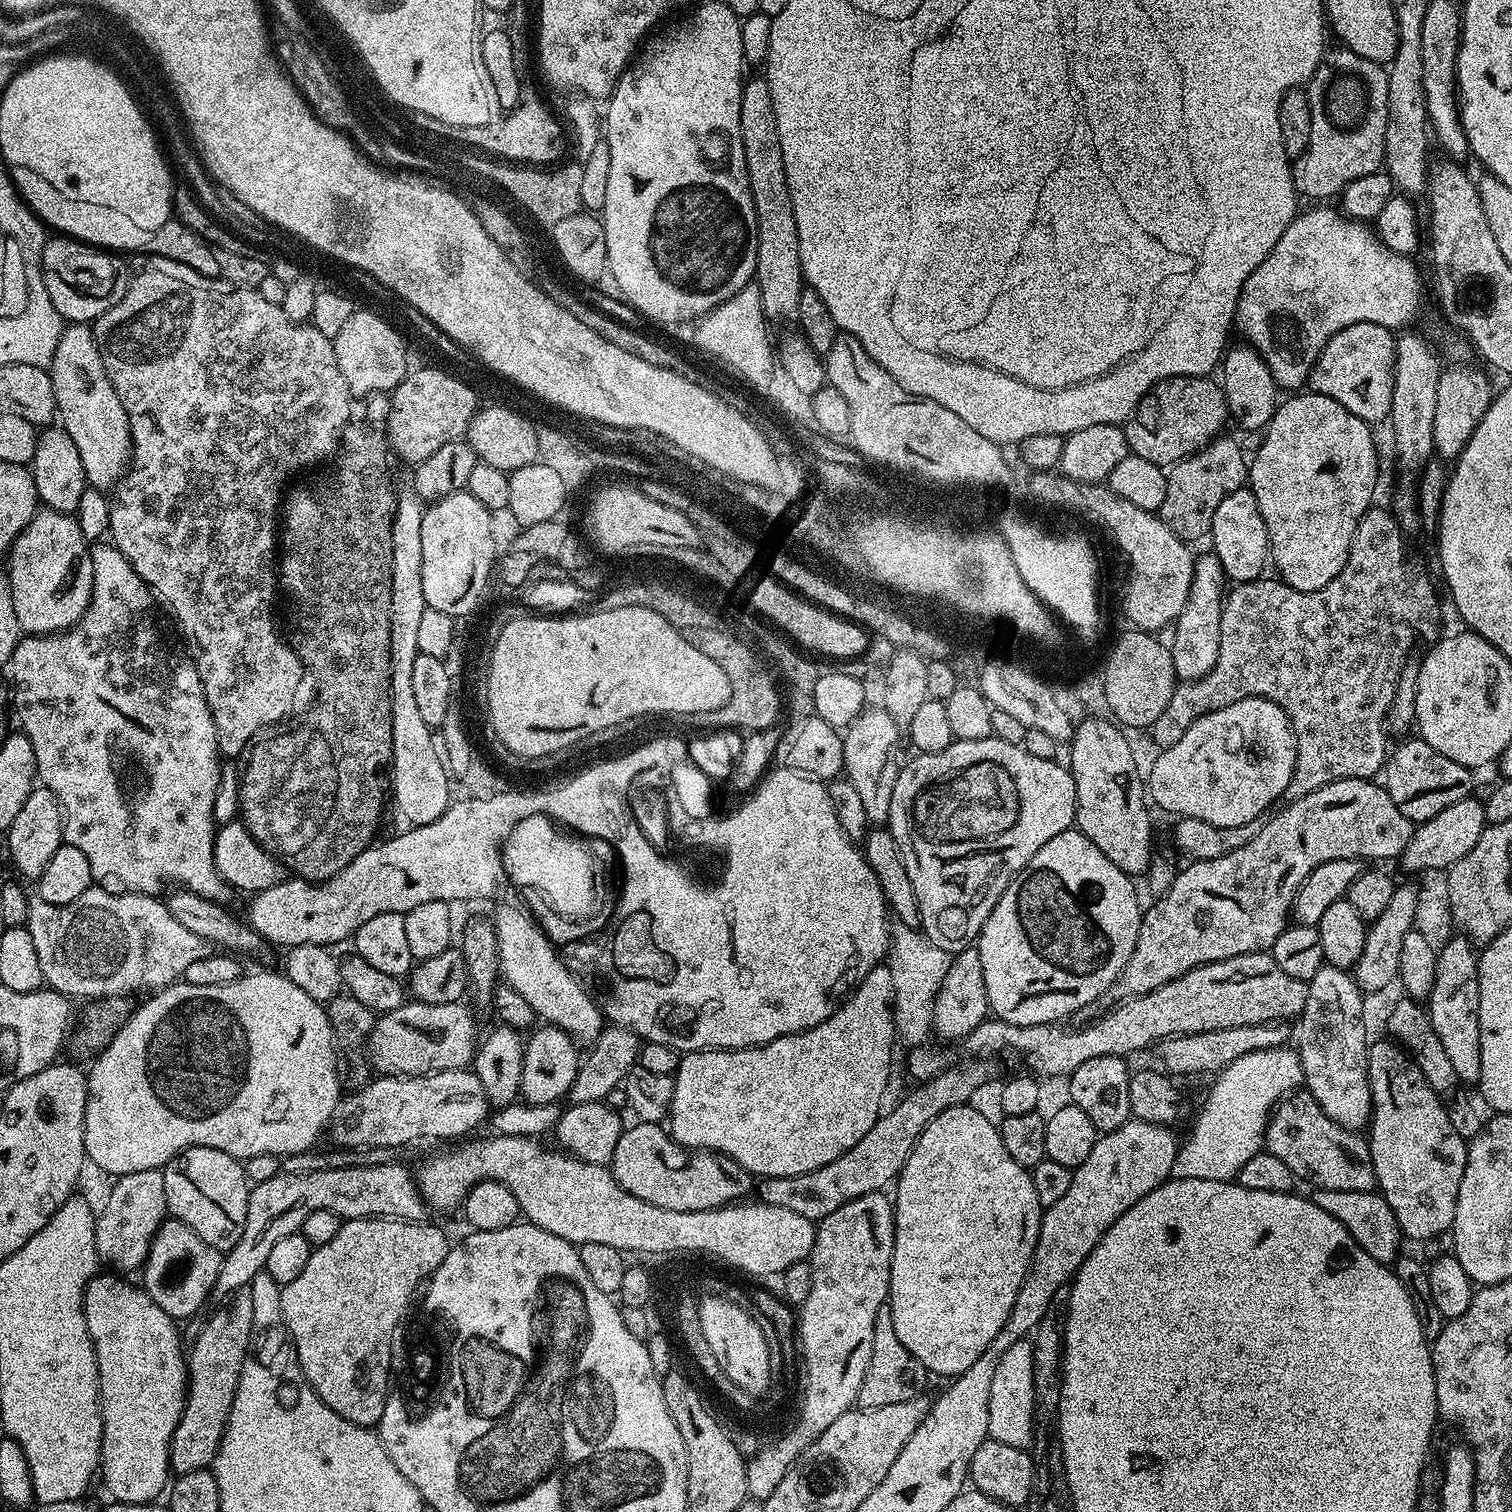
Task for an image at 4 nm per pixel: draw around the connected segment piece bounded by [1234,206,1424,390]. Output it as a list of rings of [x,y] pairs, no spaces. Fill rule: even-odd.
[[[1312,206],[1309,212],[1301,211],[1292,219],[1272,253],[1246,278],[1236,304],[1235,327],[1240,327],[1241,334],[1249,340],[1245,341],[1266,361],[1281,389],[1300,390],[1309,383],[1312,367],[1338,330],[1358,322],[1403,329],[1419,314],[1420,299],[1424,296],[1420,272],[1407,255],[1386,247],[1367,223],[1347,217],[1343,211],[1324,207],[1328,206]]]

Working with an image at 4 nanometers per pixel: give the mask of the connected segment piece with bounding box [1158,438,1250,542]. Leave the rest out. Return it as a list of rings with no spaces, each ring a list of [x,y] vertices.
[[[1217,438],[1212,443],[1216,448],[1209,444],[1207,448],[1202,448],[1185,460],[1171,465],[1166,472],[1166,498],[1158,510],[1158,515],[1173,534],[1185,542],[1193,542],[1192,540],[1198,539],[1199,536],[1207,537],[1211,533],[1214,518],[1212,508],[1218,510],[1222,498],[1230,494],[1228,488],[1233,488],[1237,492],[1245,487],[1246,482],[1240,479],[1240,472],[1247,476],[1250,472],[1241,445],[1232,448],[1236,443],[1235,439]]]

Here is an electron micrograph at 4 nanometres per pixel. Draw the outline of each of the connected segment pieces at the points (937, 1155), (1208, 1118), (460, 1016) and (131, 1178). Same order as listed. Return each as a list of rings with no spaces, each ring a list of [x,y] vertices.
[[[967,1103],[954,1106],[950,1110],[942,1110],[942,1114],[934,1118],[934,1122],[925,1126],[918,1142],[910,1150],[904,1168],[894,1181],[896,1233],[890,1262],[890,1286],[886,1306],[892,1312],[894,1334],[898,1334],[898,1342],[902,1342],[902,1346],[906,1346],[906,1350],[910,1350],[910,1354],[914,1354],[914,1358],[918,1358],[918,1362],[922,1362],[929,1373],[936,1375],[937,1372],[940,1376],[948,1376],[947,1378],[955,1378],[973,1365],[986,1350],[986,1346],[994,1342],[994,1334],[1002,1330],[1014,1306],[1014,1298],[1018,1298],[1018,1290],[1022,1286],[1024,1275],[1028,1273],[1028,1268],[1032,1265],[1032,1255],[1034,1246],[1038,1242],[1042,1215],[1038,1194],[1034,1191],[1031,1171],[1018,1162],[1014,1162],[1014,1158],[1010,1158],[1006,1146],[1002,1146],[999,1127],[995,1123],[991,1124],[978,1109],[972,1107],[971,1103]]]
[[[1285,1046],[1242,1054],[1242,1058],[1234,1058],[1213,1080],[1216,1081],[1204,1100],[1204,1109],[1192,1124],[1188,1141],[1176,1149],[1171,1179],[1235,1181],[1242,1166],[1264,1148],[1264,1131],[1272,1109],[1304,1084],[1304,1074],[1297,1049]]]
[[[406,1002],[398,1010],[390,1010],[375,1017],[372,1030],[366,1037],[366,1056],[372,1059],[377,1073],[386,1076],[427,1076],[430,1072],[442,1072],[445,1068],[459,1068],[473,1063],[478,1047],[472,1020],[463,1003],[422,1004]]]
[[[159,1168],[138,1170],[119,1177],[113,1184],[116,1185],[109,1190],[104,1209],[100,1208],[96,1217],[97,1254],[105,1265],[108,1263],[116,1268],[140,1270],[143,1269],[156,1231],[169,1215],[164,1173]]]

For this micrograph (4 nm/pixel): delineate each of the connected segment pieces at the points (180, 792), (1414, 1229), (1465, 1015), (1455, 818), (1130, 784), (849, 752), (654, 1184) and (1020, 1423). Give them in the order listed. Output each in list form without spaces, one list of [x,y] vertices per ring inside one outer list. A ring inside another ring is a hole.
[[[93,543],[92,554],[92,597],[84,616],[72,628],[62,632],[53,632],[46,636],[25,635],[18,642],[12,655],[10,673],[16,679],[14,688],[14,712],[20,715],[23,735],[27,736],[34,747],[36,772],[39,781],[51,789],[58,797],[64,817],[64,841],[78,847],[90,864],[92,881],[98,887],[116,893],[136,893],[159,897],[168,883],[176,884],[181,889],[198,894],[207,900],[227,901],[229,885],[216,868],[216,834],[218,821],[212,815],[216,795],[222,783],[220,777],[220,760],[222,753],[216,741],[214,718],[210,714],[210,706],[206,702],[206,694],[202,682],[199,681],[198,670],[191,659],[183,660],[180,656],[168,656],[164,648],[160,648],[160,636],[152,625],[152,612],[148,609],[150,589],[144,579],[139,576],[130,562],[122,555],[116,545]],[[156,696],[164,700],[164,708],[156,704]],[[120,712],[128,716],[128,720],[120,720]]]
[[[1388,1038],[1373,1039],[1368,1046],[1368,1076],[1372,1091],[1372,1116],[1366,1128],[1366,1139],[1379,1195],[1384,1197],[1390,1210],[1394,1210],[1394,1218],[1407,1239],[1409,1236],[1412,1240],[1427,1242],[1443,1237],[1454,1222],[1458,1186],[1462,1186],[1462,1174],[1466,1170],[1469,1141],[1454,1130],[1443,1101],[1436,1096],[1400,1044]]]
[[[1455,934],[1436,953],[1436,973],[1434,990],[1430,990],[1426,1001],[1427,1014],[1438,1034],[1454,1073],[1461,1085],[1475,1085],[1482,1074],[1482,1050],[1480,1049],[1480,1019],[1478,1002],[1480,1001],[1480,962],[1477,949],[1471,940],[1463,934]]]
[[[1475,795],[1462,798],[1462,802],[1446,806],[1442,814],[1434,814],[1434,818],[1430,818],[1425,824],[1415,825],[1406,850],[1398,857],[1398,864],[1408,872],[1428,872],[1431,868],[1447,870],[1454,862],[1458,862],[1458,858],[1470,854],[1470,850],[1474,850],[1474,842],[1482,838],[1488,824],[1484,813],[1484,800],[1476,799]]]
[[[1102,718],[1081,719],[1072,736],[1072,753],[1067,763],[1076,787],[1075,827],[1090,838],[1118,870],[1136,878],[1139,872],[1140,875],[1147,873],[1154,849],[1146,784],[1139,780],[1135,770],[1129,737],[1124,737],[1110,721],[1098,719]]]
[[[882,704],[867,705],[843,733],[843,773],[861,795],[868,823],[872,826],[884,826],[888,823],[891,789],[886,786],[882,788],[881,782],[899,736],[902,736],[900,726],[894,722]]]
[[[636,1122],[633,1128],[625,1127],[618,1138],[618,1146],[612,1155],[610,1171],[614,1179],[627,1192],[650,1202],[654,1206],[662,1206],[666,1210],[682,1210],[683,1212],[705,1212],[711,1208],[722,1208],[726,1204],[739,1201],[752,1188],[754,1177],[741,1164],[729,1160],[707,1150],[683,1148],[673,1140],[659,1123]]]
[[[1025,1338],[1014,1342],[1002,1356],[991,1383],[988,1435],[1006,1446],[1031,1449],[1032,1411],[1034,1410],[1034,1354],[1032,1341]]]

